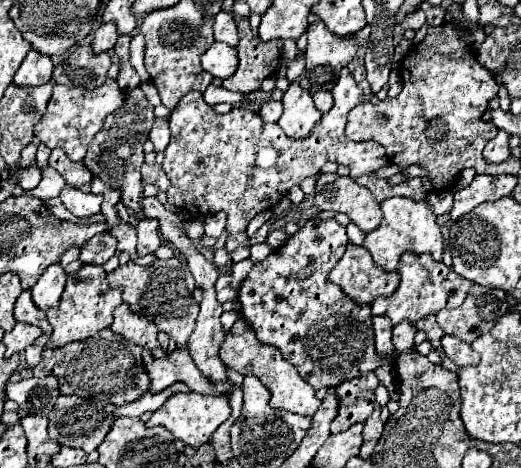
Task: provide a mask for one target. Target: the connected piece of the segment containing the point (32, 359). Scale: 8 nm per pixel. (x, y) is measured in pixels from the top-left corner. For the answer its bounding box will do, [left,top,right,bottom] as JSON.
[25,333,50,369]

